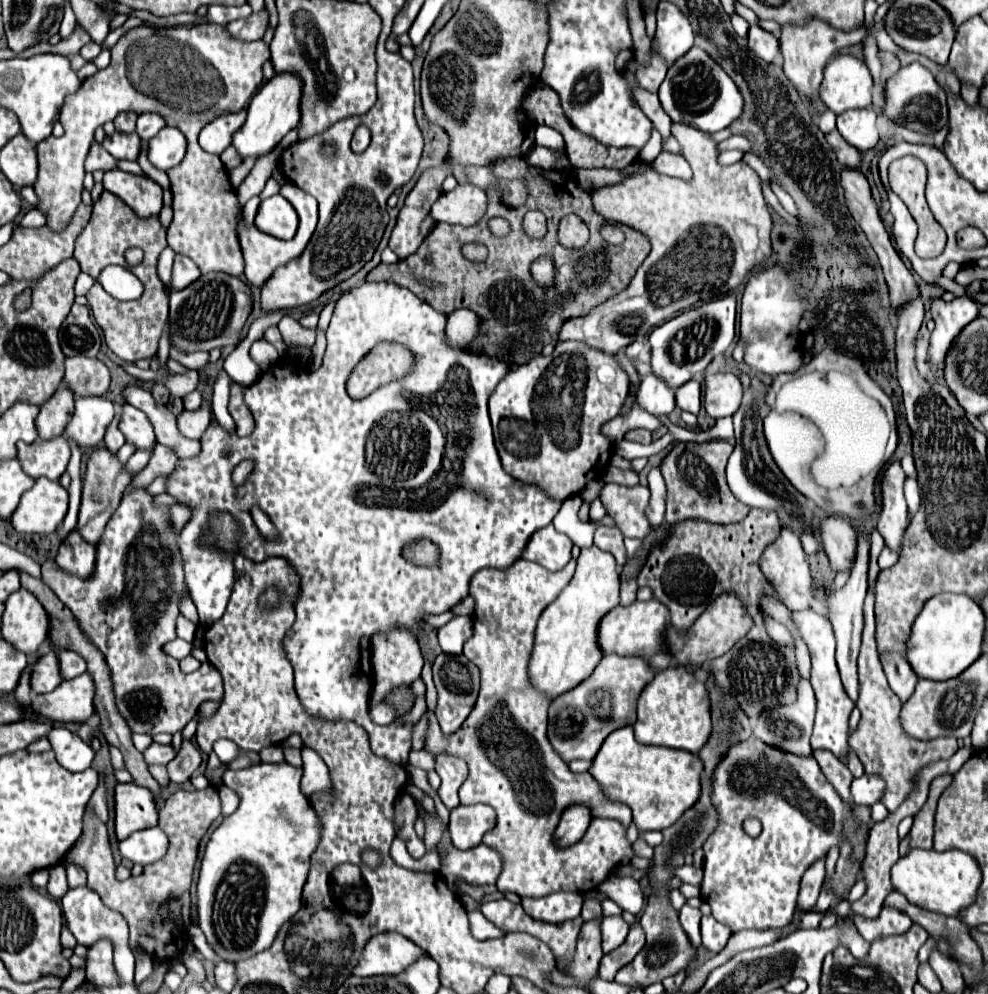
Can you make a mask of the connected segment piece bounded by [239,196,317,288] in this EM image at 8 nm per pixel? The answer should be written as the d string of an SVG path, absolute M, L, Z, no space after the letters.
M297 196L297 208L305 208L305 218L301 218L295 240L289 240L289 242L275 240L267 234L259 232L255 226L245 226L243 220L239 222L239 240L241 240L241 248L243 248L243 256L245 256L245 276L253 286L263 288L265 282L273 276L273 272L277 268L281 268L287 262L291 262L293 258L297 258L303 252L303 248L307 246L307 242L309 242L309 238L317 226L317 202L311 196Z

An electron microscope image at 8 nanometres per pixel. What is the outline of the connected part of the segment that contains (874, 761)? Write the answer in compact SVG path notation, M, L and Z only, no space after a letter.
M873 592L867 594L865 600L865 630L863 630L863 644L859 654L859 700L857 708L861 710L861 722L857 732L849 736L851 750L859 756L859 760L865 766L867 774L879 774L887 782L887 792L883 796L883 804L889 812L897 812L897 808L911 796L911 790L915 788L915 776L933 762L949 760L957 752L957 740L955 738L933 738L933 740L919 740L909 736L903 730L903 724L899 720L901 704L899 698L891 692L879 652L875 646L875 612L873 612Z

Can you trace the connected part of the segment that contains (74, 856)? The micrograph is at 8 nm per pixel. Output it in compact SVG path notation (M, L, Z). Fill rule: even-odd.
M207 786L205 790L193 790L193 792L177 790L175 794L171 794L165 800L163 808L159 810L159 828L163 828L169 836L167 856L155 864L145 866L143 874L131 880L117 880L107 828L99 824L99 820L91 820L85 814L83 836L77 840L71 852L67 852L65 860L83 864L83 868L87 870L87 888L97 892L101 902L109 910L115 910L125 918L125 922L129 924L129 948L135 954L147 954L151 960L169 962L177 958L179 942L183 952L185 944L189 942L189 936L179 926L177 916L169 904L171 900L181 898L185 892L189 892L193 882L199 842L203 840L205 832L219 814L221 814L221 800L215 786Z

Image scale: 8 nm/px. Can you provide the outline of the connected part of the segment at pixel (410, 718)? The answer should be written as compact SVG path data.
M417 698L415 700L415 706L407 712L407 714L403 714L403 716L399 716L399 718L395 718L397 722L395 724L401 724L401 722L409 722L409 724L417 724L419 720L421 720L421 716L423 716L423 712L425 712L425 698Z

